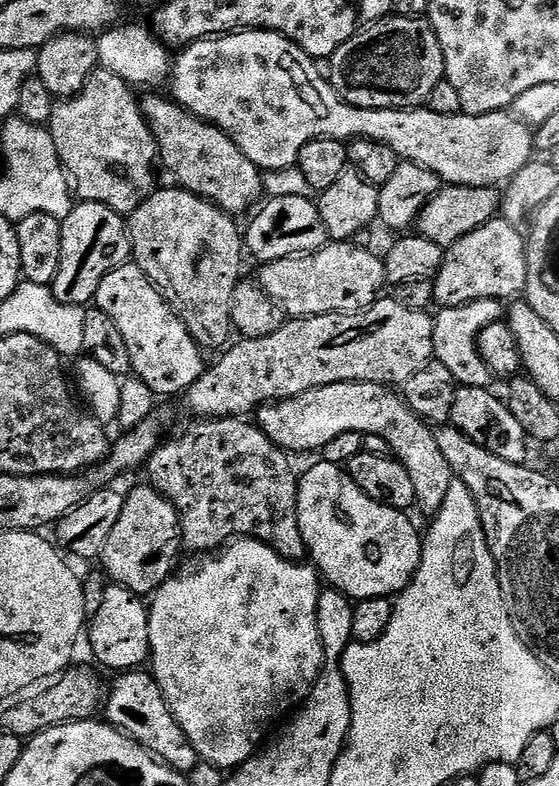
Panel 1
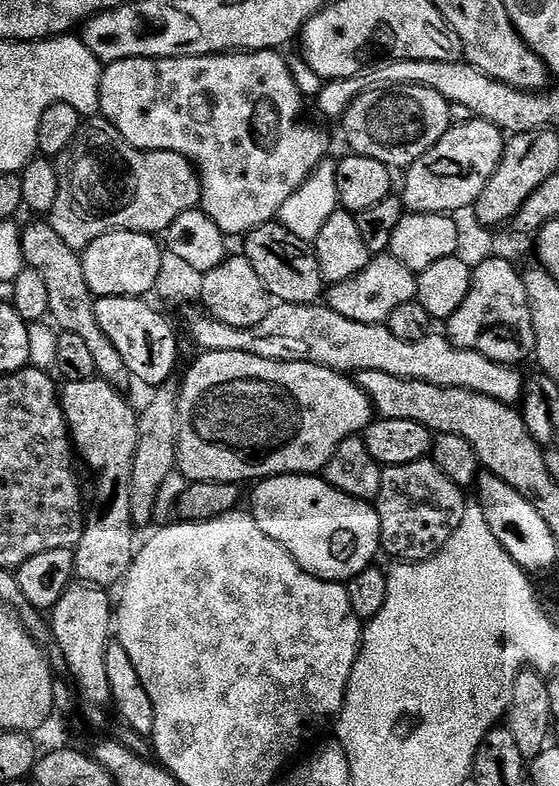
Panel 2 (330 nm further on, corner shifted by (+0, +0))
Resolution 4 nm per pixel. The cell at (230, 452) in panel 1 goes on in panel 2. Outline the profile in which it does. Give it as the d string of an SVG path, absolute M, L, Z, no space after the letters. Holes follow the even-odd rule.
M46 220L28 226L26 224L21 231L20 246L25 265L37 271L46 282L49 298L48 316L51 323L60 332L78 334L78 338L82 338L86 342L86 347L90 349L97 373L112 384L123 385L123 380L126 380L126 369L118 350L114 350L114 344L110 342L110 338L106 338L106 334L102 334L98 326L94 297L90 286L86 286L86 274L82 274L81 253L66 245L52 224Z

